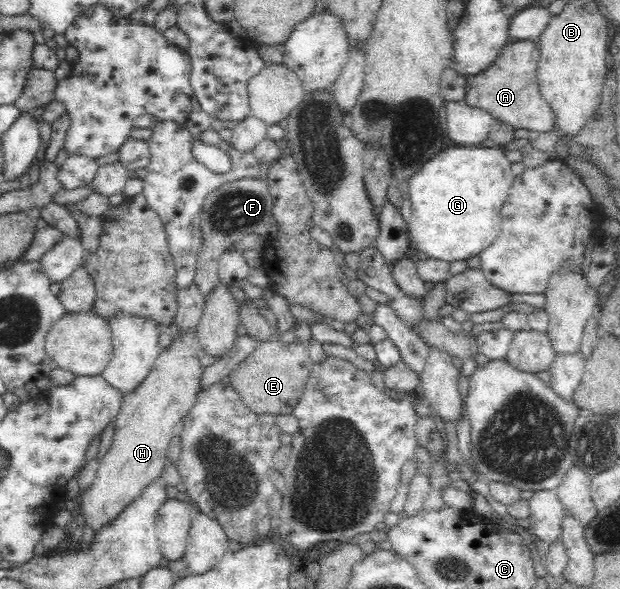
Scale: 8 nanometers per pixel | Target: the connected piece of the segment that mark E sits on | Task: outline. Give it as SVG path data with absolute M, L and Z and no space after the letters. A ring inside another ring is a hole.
M281 338L259 342L253 353L237 364L230 374L230 384L254 413L293 414L315 364L309 354L305 343L288 343Z

